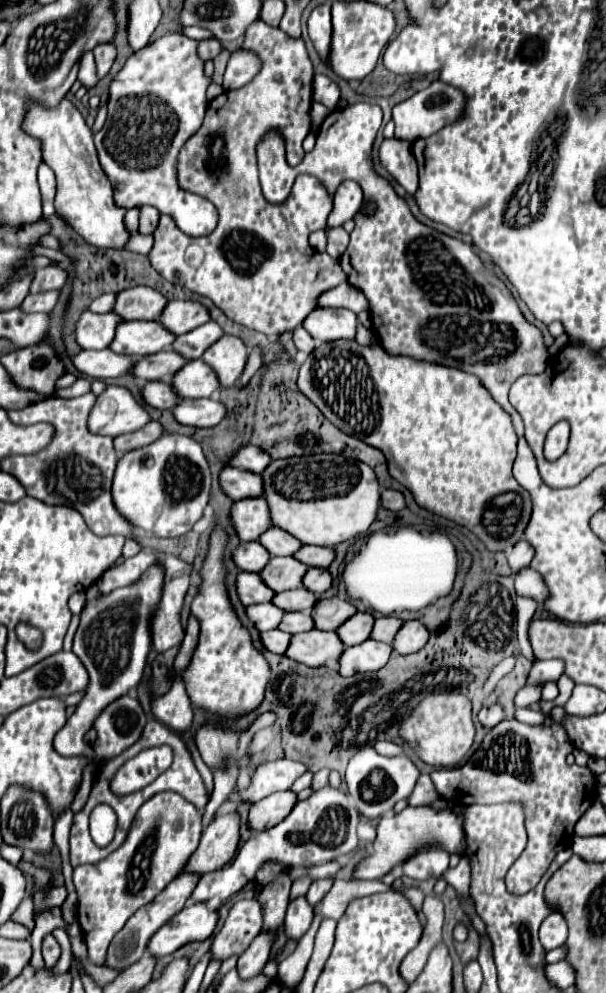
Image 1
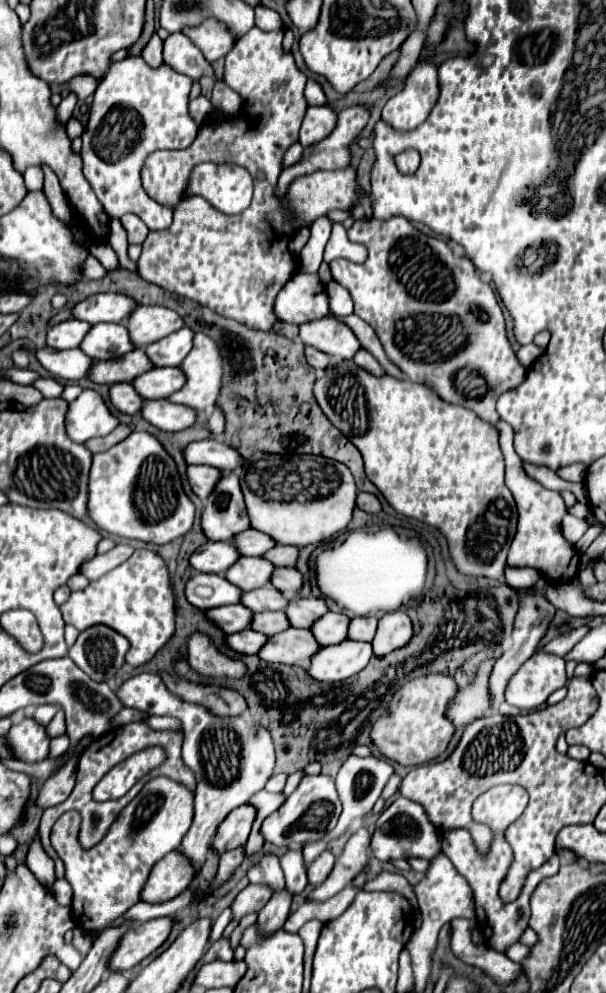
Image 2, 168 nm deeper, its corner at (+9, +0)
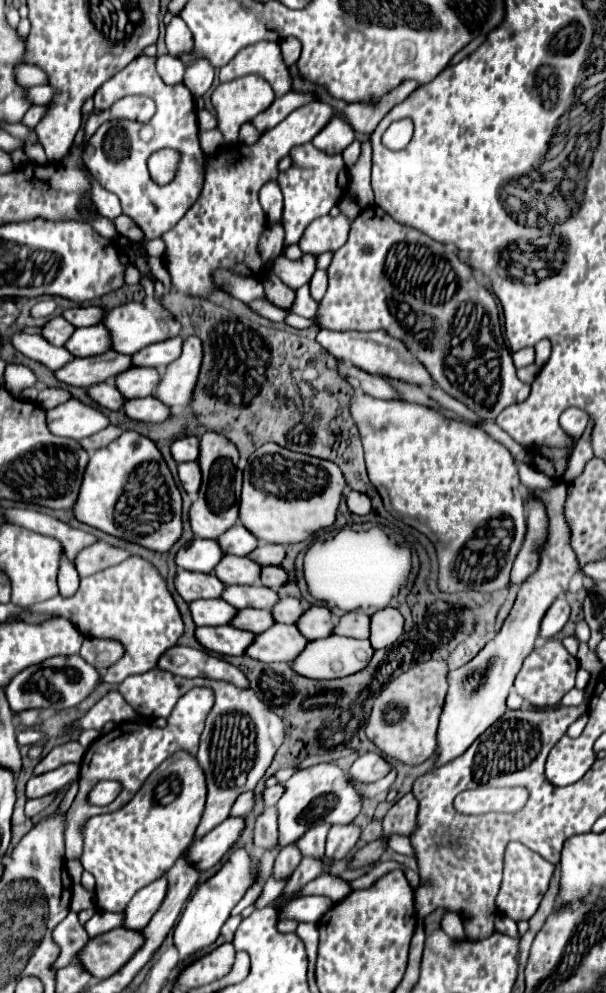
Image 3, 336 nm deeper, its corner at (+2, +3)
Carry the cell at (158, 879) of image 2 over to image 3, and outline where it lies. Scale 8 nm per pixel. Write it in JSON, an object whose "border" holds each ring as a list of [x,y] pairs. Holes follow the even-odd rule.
{"border":[[[154,880],[152,884],[148,884],[146,888],[142,888],[124,908],[124,922],[122,928],[128,930],[140,930],[144,928],[144,924],[148,924],[148,920],[152,918],[152,912],[156,912],[160,900],[164,900],[164,884],[166,880]]]}

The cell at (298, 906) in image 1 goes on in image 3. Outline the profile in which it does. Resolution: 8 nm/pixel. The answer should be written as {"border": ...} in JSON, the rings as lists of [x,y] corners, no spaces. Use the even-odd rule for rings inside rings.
{"border":[[[322,822],[318,826],[312,826],[300,840],[300,850],[302,856],[324,856],[324,848],[326,848],[326,834],[330,830],[332,824]]]}

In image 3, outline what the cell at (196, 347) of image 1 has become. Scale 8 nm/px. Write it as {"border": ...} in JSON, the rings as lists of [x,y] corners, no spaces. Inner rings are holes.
{"border":[[[176,336],[160,344],[152,344],[132,354],[132,366],[150,366],[156,370],[164,370],[172,360],[176,360],[176,354],[180,354],[180,348],[182,348],[182,336]]]}

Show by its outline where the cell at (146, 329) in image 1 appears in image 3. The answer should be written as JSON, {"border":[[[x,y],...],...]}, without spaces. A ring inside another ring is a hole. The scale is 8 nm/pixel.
{"border":[[[102,324],[88,326],[88,328],[78,328],[72,338],[64,344],[64,348],[74,356],[74,358],[88,358],[96,356],[100,352],[110,350],[110,336],[106,336],[108,330]]]}

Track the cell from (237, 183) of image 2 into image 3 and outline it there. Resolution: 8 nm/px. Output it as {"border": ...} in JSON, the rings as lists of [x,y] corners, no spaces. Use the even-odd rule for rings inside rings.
{"border":[[[138,56],[124,70],[120,70],[116,76],[104,82],[102,88],[98,88],[98,92],[94,94],[94,108],[110,108],[112,102],[130,94],[142,94],[156,102],[156,114],[152,116],[152,120],[144,124],[130,120],[110,120],[108,124],[102,124],[84,150],[84,162],[94,180],[104,190],[120,198],[122,212],[138,224],[138,228],[144,232],[144,238],[152,240],[160,238],[164,232],[174,228],[174,224],[196,202],[204,182],[204,152],[198,144],[196,104],[190,90],[184,84],[166,86],[162,78],[156,74],[156,58]],[[162,148],[172,148],[180,154],[176,176],[170,184],[164,186],[156,184],[148,172],[150,154]]]}

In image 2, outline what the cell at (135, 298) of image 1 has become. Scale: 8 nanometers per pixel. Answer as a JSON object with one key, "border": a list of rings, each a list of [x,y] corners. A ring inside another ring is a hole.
{"border":[[[97,293],[87,297],[85,301],[73,307],[75,319],[87,321],[91,325],[111,321],[111,323],[125,323],[129,315],[137,309],[137,301],[129,295],[119,293]]]}

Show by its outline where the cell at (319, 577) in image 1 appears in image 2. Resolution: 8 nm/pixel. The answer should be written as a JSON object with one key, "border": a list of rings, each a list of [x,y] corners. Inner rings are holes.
{"border":[[[277,567],[271,579],[273,587],[277,587],[287,597],[295,595],[303,587],[303,575],[295,567]]]}

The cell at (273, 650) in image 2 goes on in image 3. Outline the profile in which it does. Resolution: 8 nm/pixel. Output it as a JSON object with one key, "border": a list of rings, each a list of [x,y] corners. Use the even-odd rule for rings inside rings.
{"border":[[[274,624],[266,632],[258,634],[256,640],[248,646],[246,656],[260,662],[292,662],[308,644],[294,626]]]}

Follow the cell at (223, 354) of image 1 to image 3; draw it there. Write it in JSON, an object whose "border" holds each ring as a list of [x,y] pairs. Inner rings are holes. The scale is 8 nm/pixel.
{"border":[[[190,336],[184,338],[182,354],[166,366],[162,372],[160,384],[154,390],[154,396],[166,404],[172,412],[172,408],[188,406],[192,400],[192,388],[196,386],[196,376],[200,370],[200,356],[202,356],[202,344],[200,338]]]}

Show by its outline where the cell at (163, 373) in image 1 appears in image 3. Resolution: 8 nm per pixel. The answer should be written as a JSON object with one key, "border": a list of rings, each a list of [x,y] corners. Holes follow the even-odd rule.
{"border":[[[108,350],[104,354],[88,356],[88,358],[74,358],[64,368],[56,370],[56,380],[68,386],[88,388],[98,382],[110,382],[116,374],[128,370],[132,366],[132,358]]]}

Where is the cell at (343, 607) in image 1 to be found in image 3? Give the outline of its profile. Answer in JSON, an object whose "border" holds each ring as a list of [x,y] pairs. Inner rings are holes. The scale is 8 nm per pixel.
{"border":[[[298,598],[278,600],[278,604],[272,608],[274,622],[280,622],[280,624],[294,624],[296,616],[300,616],[300,612],[304,612],[304,610],[302,610],[302,604]]]}

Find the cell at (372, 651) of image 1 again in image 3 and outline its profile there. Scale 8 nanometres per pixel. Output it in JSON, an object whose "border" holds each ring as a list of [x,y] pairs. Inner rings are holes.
{"border":[[[328,636],[320,640],[308,642],[304,652],[292,660],[292,670],[300,676],[306,678],[316,678],[316,680],[330,680],[330,678],[344,678],[350,674],[360,672],[372,658],[374,650],[370,646],[370,640],[356,640],[356,638],[344,638],[344,636]]]}

